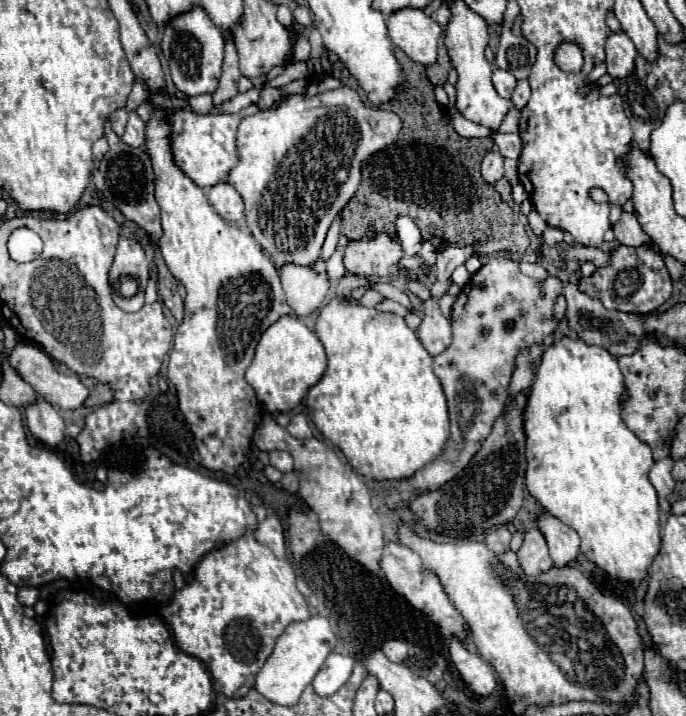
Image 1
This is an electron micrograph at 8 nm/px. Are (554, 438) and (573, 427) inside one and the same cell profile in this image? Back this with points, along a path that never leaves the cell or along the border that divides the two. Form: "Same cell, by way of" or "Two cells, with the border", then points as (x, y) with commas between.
Same cell, by way of (564, 435)

